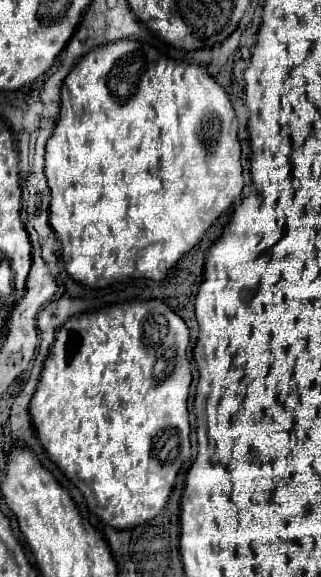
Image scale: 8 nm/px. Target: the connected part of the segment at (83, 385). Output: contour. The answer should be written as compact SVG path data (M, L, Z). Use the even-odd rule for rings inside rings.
M149 300L149 302L137 302L135 306L133 306L133 304L125 304L125 306L119 306L119 304L117 304L117 306L109 306L109 308L105 308L105 310L99 310L99 312L89 312L89 314L79 314L79 316L69 318L69 322L65 322L65 324L61 326L61 330L57 332L55 344L51 346L49 358L45 360L39 386L37 386L37 390L35 390L35 394L33 394L33 400L31 400L31 406L29 406L29 410L31 410L31 422L33 422L33 426L35 426L35 432L39 434L41 446L45 448L45 452L49 454L49 458L51 458L51 460L61 468L61 472L83 492L83 498L85 498L89 510L95 512L95 514L97 514L107 526L111 526L111 528L127 530L127 528L135 528L135 526L139 526L139 524L143 524L143 522L155 518L155 516L165 508L165 504L167 504L167 500L169 500L169 494L171 494L171 490L173 490L173 486L175 486L175 478L177 478L179 468L181 468L183 462L191 456L191 442L189 442L189 432L191 432L191 428L189 428L189 412L187 412L187 396L189 396L189 384L191 384L191 368L189 368L189 362L187 362L187 346L189 346L189 328L185 326L185 322L183 322L169 306L165 306L161 300Z

